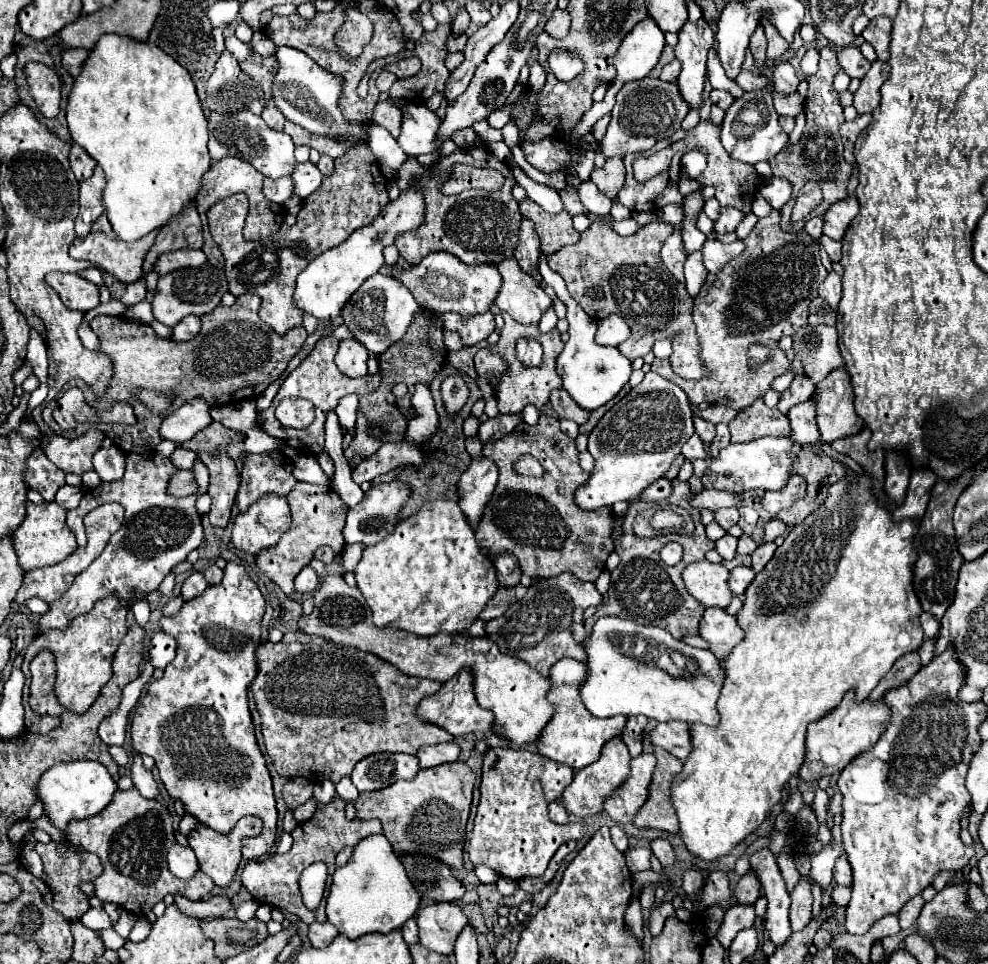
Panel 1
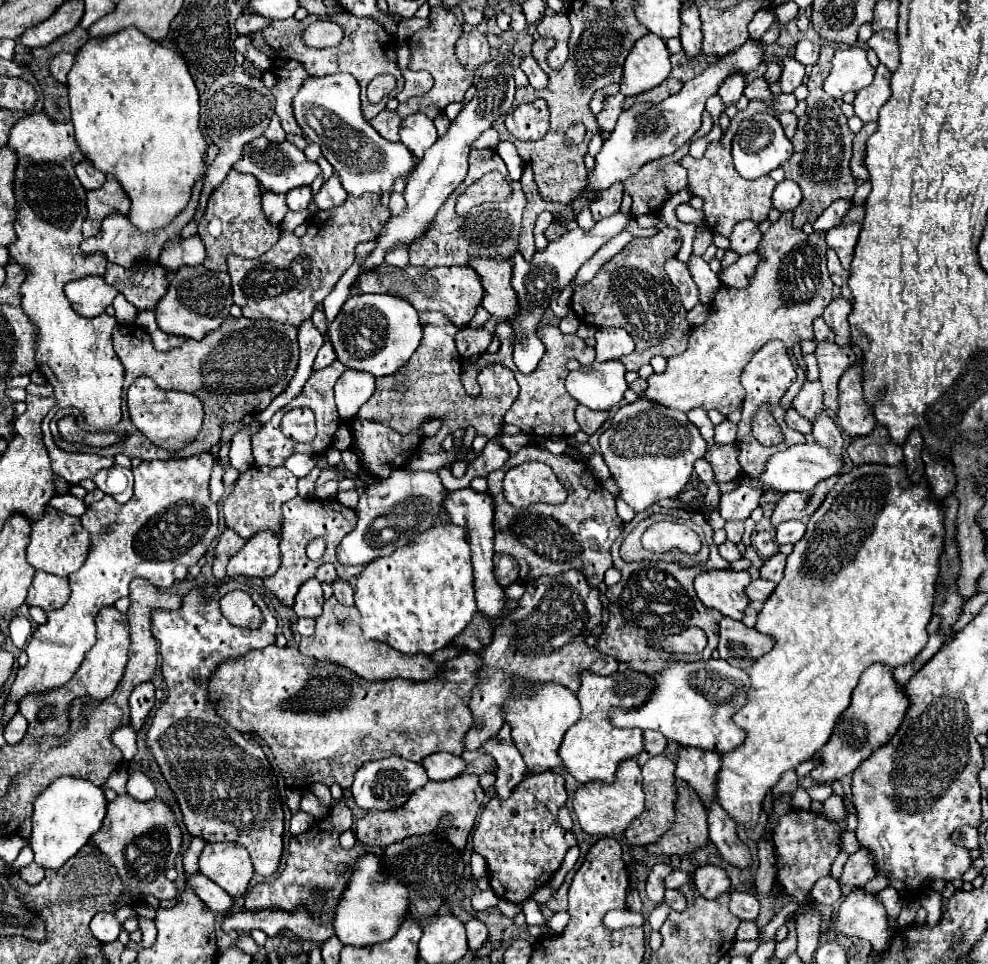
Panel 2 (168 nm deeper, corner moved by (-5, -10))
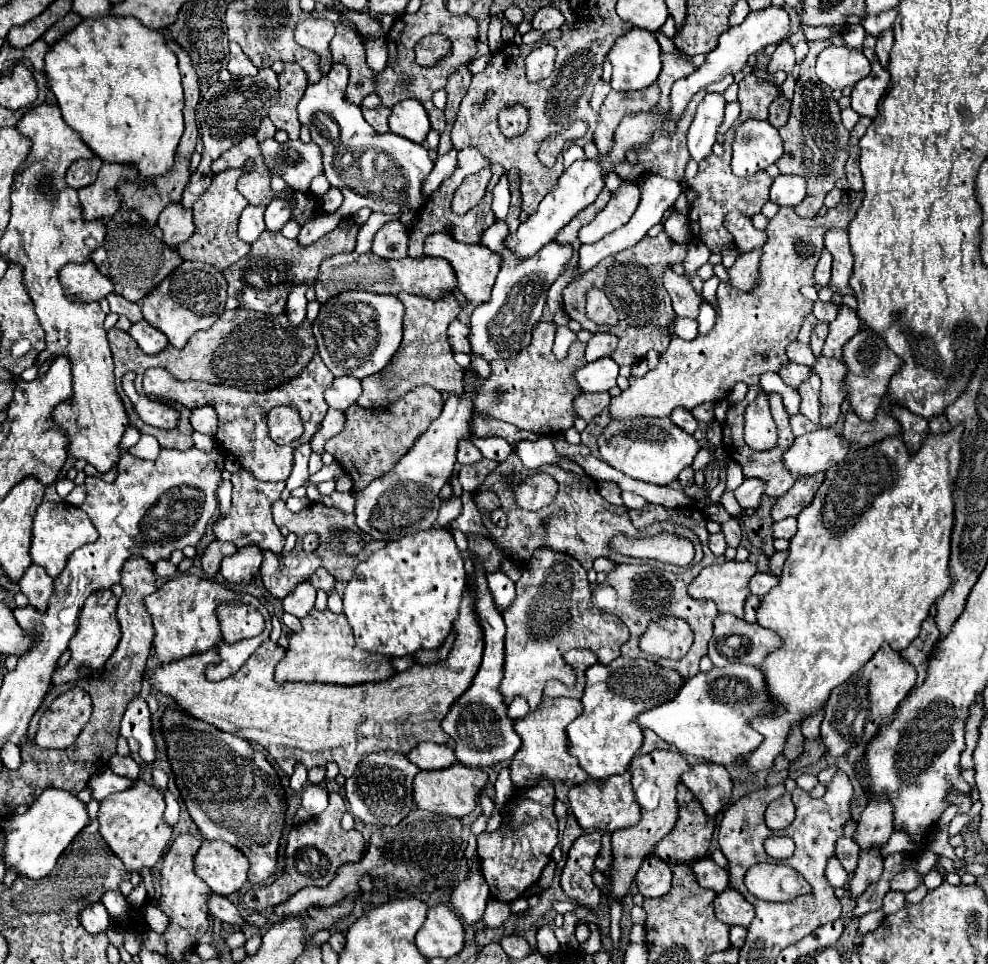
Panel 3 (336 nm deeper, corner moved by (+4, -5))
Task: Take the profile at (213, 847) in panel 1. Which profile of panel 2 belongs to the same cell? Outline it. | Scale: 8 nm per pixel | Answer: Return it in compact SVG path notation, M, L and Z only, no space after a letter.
M207 843L199 857L199 871L231 897L241 897L253 877L249 853L239 843Z

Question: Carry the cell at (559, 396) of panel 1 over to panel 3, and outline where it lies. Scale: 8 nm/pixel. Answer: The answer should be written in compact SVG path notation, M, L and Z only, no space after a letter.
M580 394L574 398L574 412L578 418L590 422L610 404L610 394Z

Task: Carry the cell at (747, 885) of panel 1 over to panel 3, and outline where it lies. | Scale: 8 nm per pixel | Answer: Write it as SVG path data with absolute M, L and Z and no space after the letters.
M726 888L716 896L714 912L728 926L748 926L754 918L754 906L734 888Z

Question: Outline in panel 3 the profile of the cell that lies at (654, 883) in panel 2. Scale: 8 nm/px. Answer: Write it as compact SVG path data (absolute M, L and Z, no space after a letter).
M658 858L644 860L638 874L636 874L638 892L644 898L666 894L670 890L670 880L672 880L670 866L666 866L666 862L662 862Z

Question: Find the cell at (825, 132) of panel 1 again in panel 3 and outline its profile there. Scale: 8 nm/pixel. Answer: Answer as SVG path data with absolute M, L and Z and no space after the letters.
M830 40L808 42L810 50L800 64L800 76L796 80L796 92L790 108L790 118L786 126L780 128L784 140L784 154L776 162L780 174L798 174L806 178L806 198L794 206L800 218L814 218L822 208L824 196L834 188L838 178L844 178L844 164L848 160L848 136L850 132L840 122L840 108L832 98L832 90L816 82L814 64L818 54L830 46Z

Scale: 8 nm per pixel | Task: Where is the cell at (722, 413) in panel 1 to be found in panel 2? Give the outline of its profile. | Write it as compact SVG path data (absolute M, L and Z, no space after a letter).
M725 419L721 425L717 425L715 427L715 437L713 437L713 441L717 443L717 445L731 445L731 443L735 443L737 434L737 425L735 423L731 423L729 419Z

